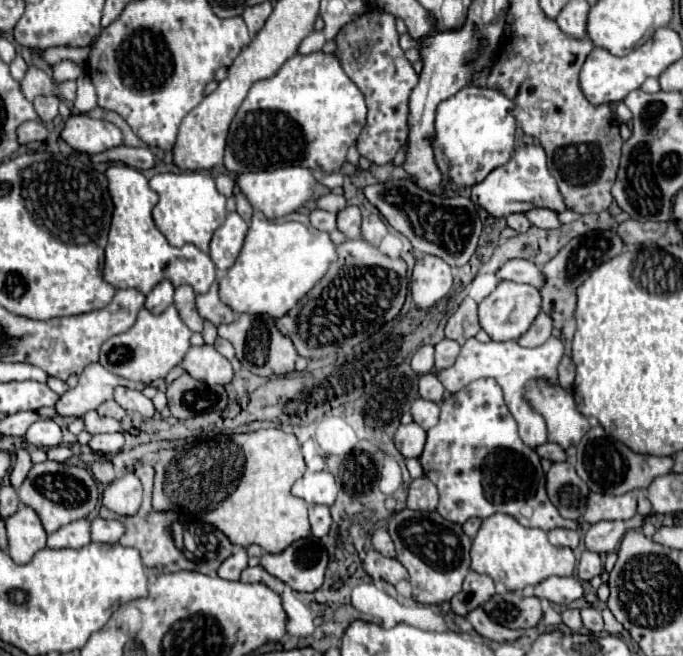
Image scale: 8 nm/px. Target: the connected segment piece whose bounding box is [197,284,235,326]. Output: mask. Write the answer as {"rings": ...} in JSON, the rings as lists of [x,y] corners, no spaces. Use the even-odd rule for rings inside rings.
{"rings":[[[213,284],[207,294],[197,294],[197,310],[203,320],[213,322],[215,326],[235,320],[235,312],[219,300],[217,284]]]}

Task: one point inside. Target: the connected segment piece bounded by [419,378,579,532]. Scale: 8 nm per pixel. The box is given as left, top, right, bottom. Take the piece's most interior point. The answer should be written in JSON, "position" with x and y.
{"position":[470,484]}

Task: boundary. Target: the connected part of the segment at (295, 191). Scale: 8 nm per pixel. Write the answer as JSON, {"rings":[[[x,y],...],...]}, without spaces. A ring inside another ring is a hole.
{"rings":[[[299,166],[281,168],[281,170],[265,170],[265,172],[245,172],[245,174],[239,174],[237,178],[237,186],[247,196],[253,210],[263,212],[269,220],[281,218],[289,212],[295,212],[299,206],[303,206],[303,202],[307,202],[313,196],[315,182],[317,180],[313,178],[311,170],[299,168]]]}

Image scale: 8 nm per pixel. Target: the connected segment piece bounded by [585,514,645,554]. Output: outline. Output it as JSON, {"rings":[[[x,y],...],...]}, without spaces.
{"rings":[[[635,514],[631,520],[613,520],[613,522],[597,522],[591,524],[585,532],[585,548],[597,554],[609,554],[617,550],[623,534],[629,528],[641,528],[645,516]]]}

